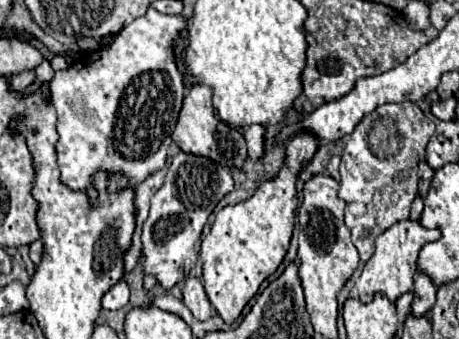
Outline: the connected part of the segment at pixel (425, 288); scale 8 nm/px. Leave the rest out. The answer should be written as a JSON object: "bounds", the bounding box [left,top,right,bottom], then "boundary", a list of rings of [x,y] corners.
{"bounds":[412,271,436,317],"boundary":[[[422,271],[416,273],[414,277],[414,303],[412,303],[412,315],[414,317],[424,317],[430,313],[432,305],[436,301],[436,285],[430,281],[428,275]]]}

